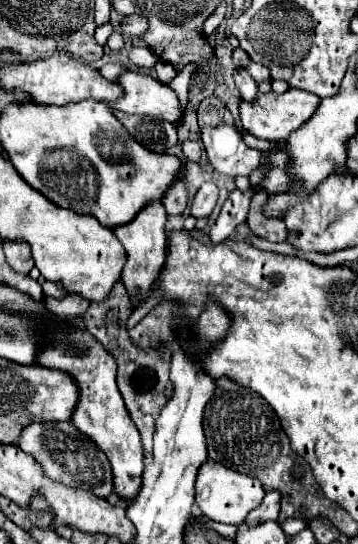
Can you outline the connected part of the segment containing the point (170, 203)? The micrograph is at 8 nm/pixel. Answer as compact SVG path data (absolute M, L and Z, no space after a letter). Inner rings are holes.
M175 181L171 185L171 189L165 193L163 197L163 205L165 205L165 211L169 215L183 215L187 211L187 205L189 205L189 197L187 197L187 189L183 185L183 181Z

